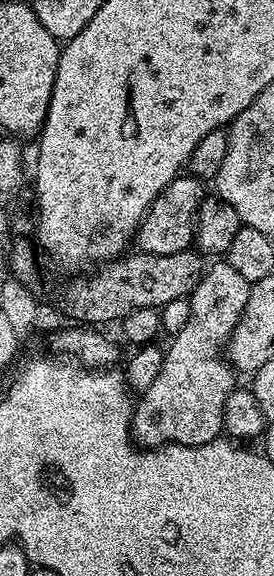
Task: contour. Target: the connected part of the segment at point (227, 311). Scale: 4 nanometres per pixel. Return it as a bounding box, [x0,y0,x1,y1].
[131,261,251,449]

